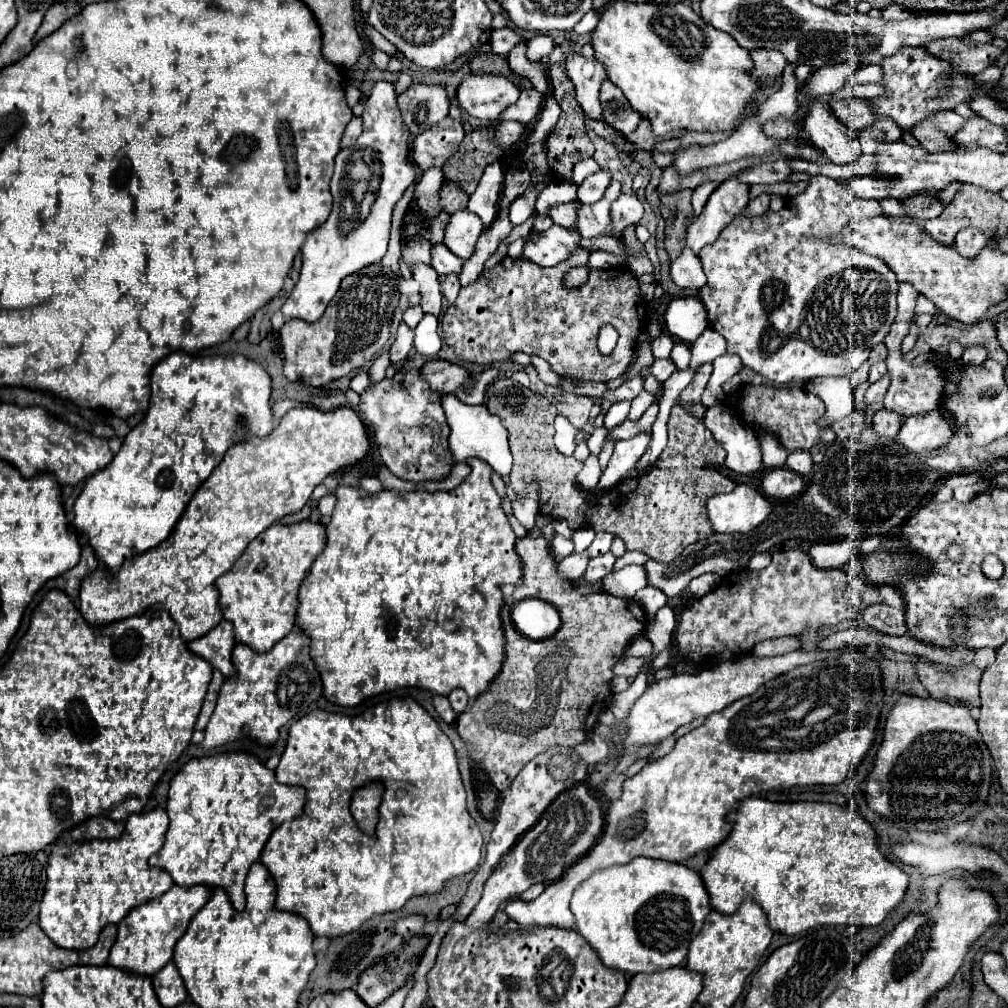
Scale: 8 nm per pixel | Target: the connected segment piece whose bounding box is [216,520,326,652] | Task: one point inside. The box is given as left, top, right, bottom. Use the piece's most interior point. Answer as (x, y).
(258, 595)

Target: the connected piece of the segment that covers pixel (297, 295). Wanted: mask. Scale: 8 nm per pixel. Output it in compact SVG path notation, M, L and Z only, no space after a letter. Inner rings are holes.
M374 84L372 94L364 102L362 120L364 130L356 144L340 150L336 156L330 184L334 196L332 214L304 240L300 280L282 306L286 320L298 318L304 322L316 322L338 292L342 278L384 258L390 238L392 210L404 190L416 180L416 166L410 162L410 132L400 116L394 84Z

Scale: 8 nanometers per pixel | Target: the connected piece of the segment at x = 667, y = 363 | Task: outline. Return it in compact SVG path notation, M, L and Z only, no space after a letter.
M670 358L668 360L654 360L648 370L640 372L640 378L646 378L646 376L652 374L652 376L656 376L656 380L666 382L674 370L676 370L676 366L674 366L674 362Z

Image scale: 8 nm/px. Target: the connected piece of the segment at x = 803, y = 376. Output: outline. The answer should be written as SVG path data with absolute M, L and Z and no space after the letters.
M812 176L808 188L778 214L780 222L772 228L762 218L736 216L714 244L700 250L698 256L708 282L700 288L698 298L706 306L710 328L726 338L728 352L738 354L744 366L762 374L768 382L786 384L792 378L808 382L816 376L850 376L868 360L870 350L888 336L898 310L898 282L880 258L840 244L836 234L852 220L882 214L880 204L848 194L832 178Z

